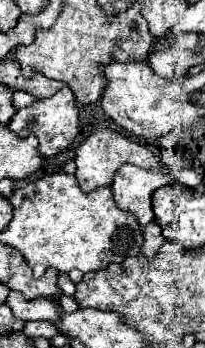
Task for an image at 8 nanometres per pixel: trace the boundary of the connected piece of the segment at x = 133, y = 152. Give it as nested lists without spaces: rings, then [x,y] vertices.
[[[100,128],[100,130],[94,130],[76,150],[76,178],[78,178],[78,184],[82,186],[82,190],[86,192],[92,192],[94,188],[98,186],[110,186],[112,184],[112,176],[114,172],[124,164],[124,162],[132,162],[136,166],[142,166],[142,168],[158,168],[162,162],[160,158],[148,150],[146,146],[138,144],[138,142],[132,142],[130,138],[122,136],[120,132],[116,130],[110,130],[110,128]]]

